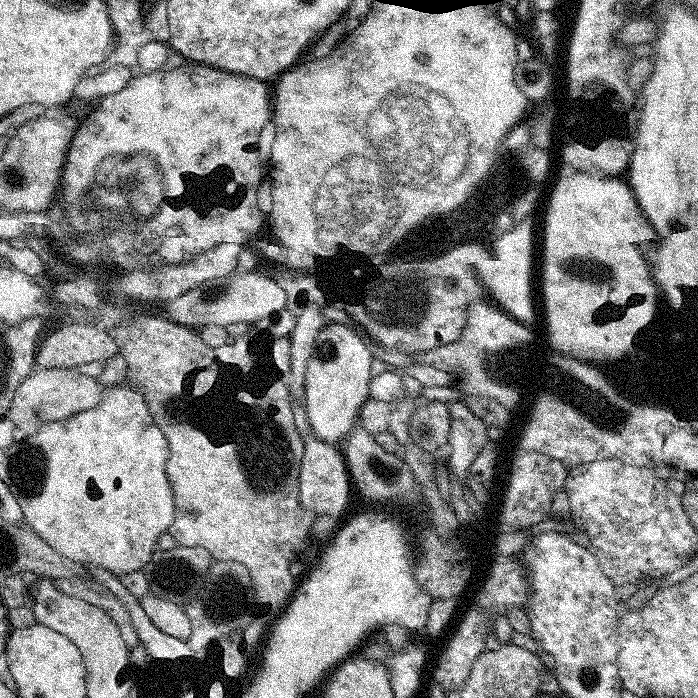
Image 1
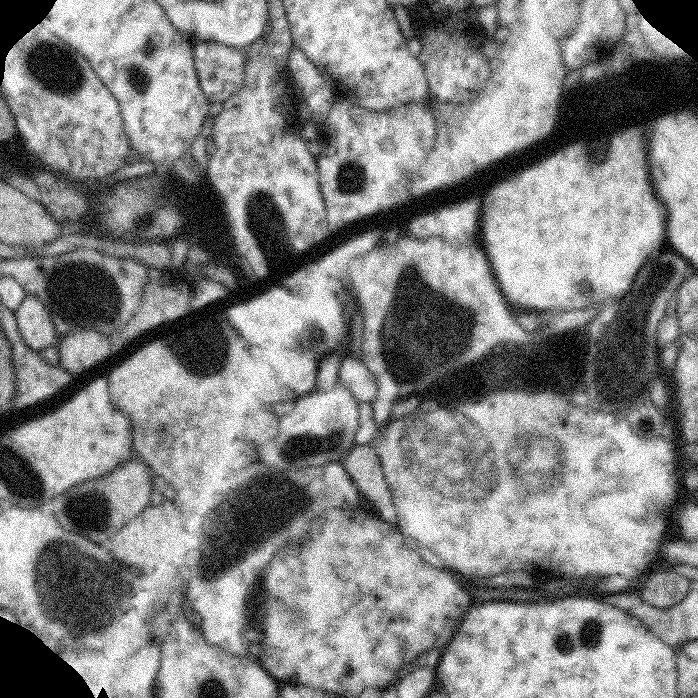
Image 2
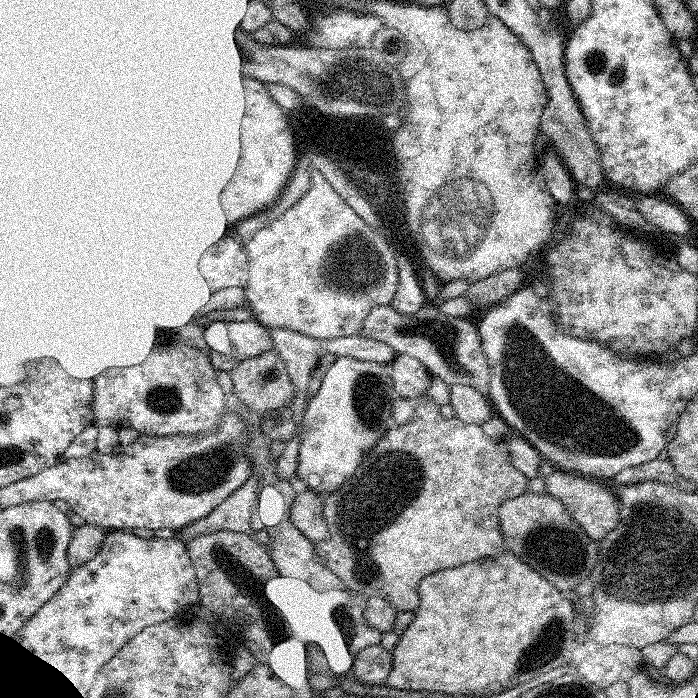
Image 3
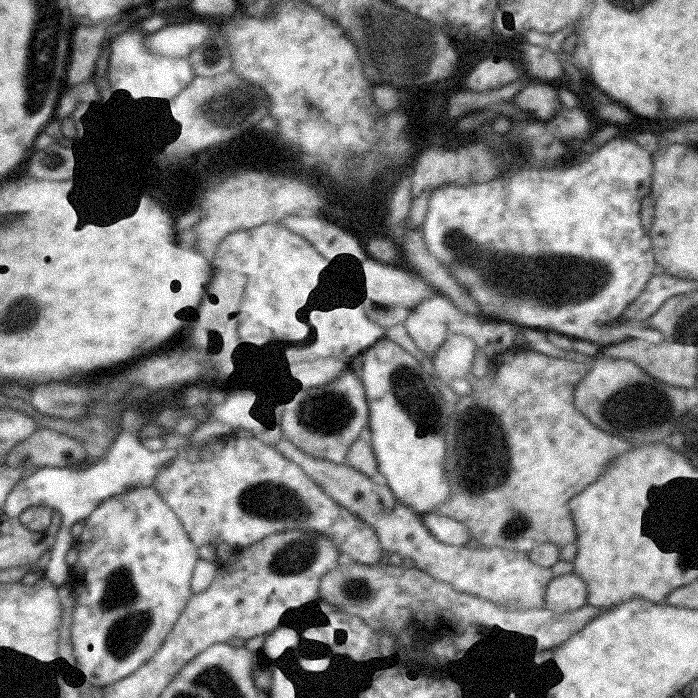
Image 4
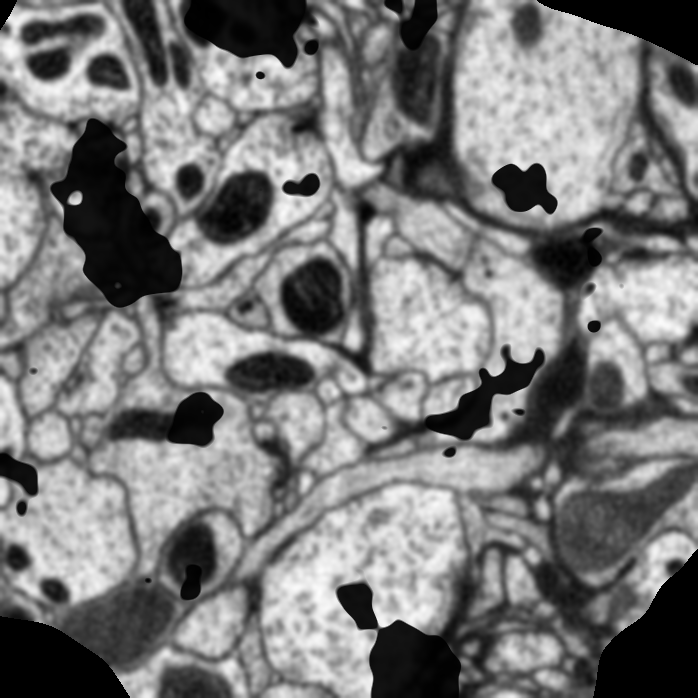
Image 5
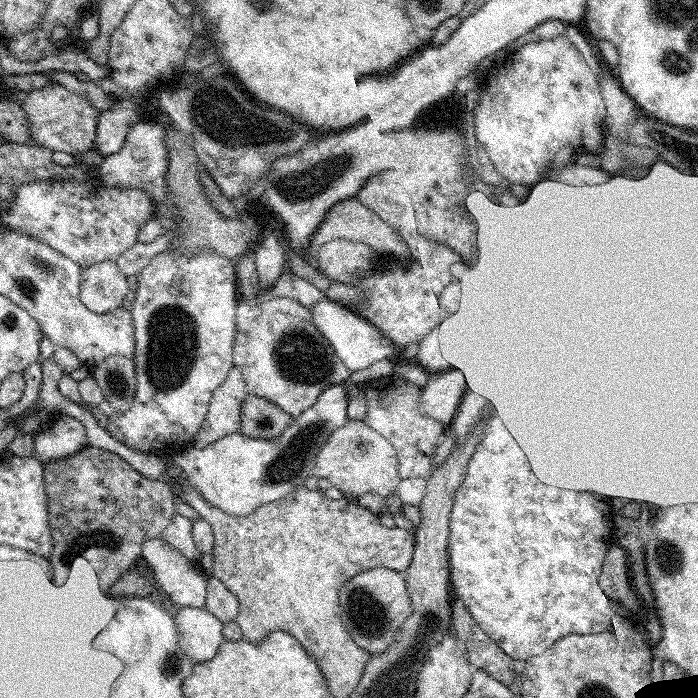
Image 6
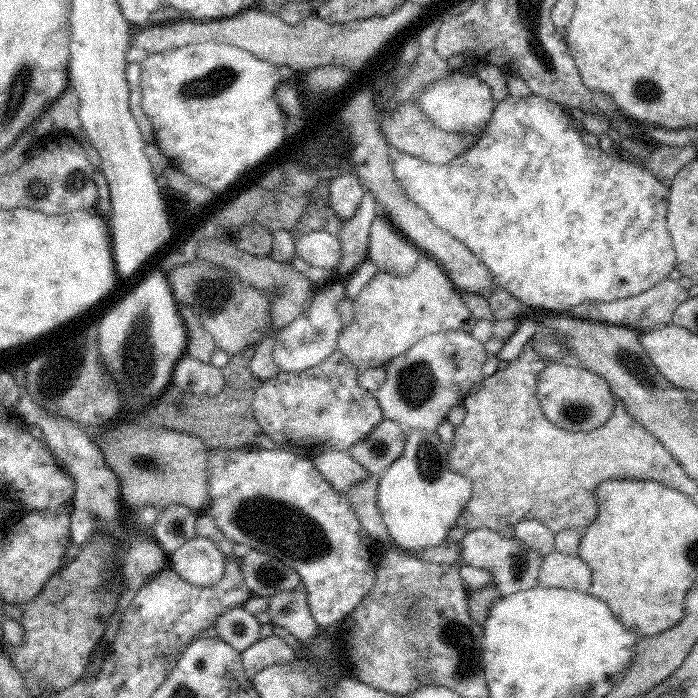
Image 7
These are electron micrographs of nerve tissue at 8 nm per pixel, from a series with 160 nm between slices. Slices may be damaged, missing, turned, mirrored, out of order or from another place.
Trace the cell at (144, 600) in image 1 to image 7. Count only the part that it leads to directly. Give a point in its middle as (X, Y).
(559, 571)

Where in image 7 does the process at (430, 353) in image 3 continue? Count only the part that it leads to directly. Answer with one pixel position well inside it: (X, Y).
(325, 250)

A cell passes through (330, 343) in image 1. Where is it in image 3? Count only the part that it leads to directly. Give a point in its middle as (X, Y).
(343, 422)

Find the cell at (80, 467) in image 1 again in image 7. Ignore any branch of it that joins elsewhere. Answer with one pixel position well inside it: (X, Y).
(650, 544)

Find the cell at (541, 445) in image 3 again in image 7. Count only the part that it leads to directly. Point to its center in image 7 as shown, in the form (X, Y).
(557, 225)

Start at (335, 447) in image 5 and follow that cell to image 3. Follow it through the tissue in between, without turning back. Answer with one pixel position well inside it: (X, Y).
(471, 407)

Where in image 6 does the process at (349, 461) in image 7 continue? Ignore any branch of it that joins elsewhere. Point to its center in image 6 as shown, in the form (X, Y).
(223, 419)

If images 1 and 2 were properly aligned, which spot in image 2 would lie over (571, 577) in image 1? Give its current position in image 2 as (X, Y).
(364, 27)

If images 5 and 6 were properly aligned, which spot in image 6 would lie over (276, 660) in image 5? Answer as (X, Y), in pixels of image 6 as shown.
(509, 647)

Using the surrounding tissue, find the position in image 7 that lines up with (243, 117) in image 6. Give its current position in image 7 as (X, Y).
(61, 362)

